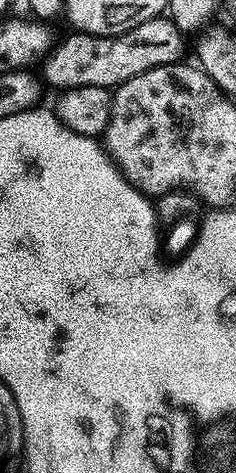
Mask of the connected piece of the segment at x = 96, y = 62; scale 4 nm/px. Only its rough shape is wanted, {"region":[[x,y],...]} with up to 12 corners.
{"region":[[171,17],[125,34],[72,32],[43,59],[56,92],[115,88],[181,61]]}

